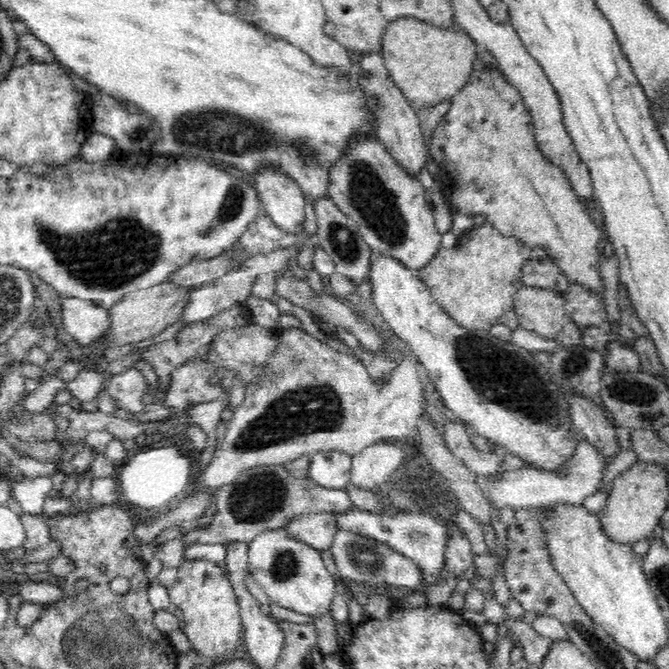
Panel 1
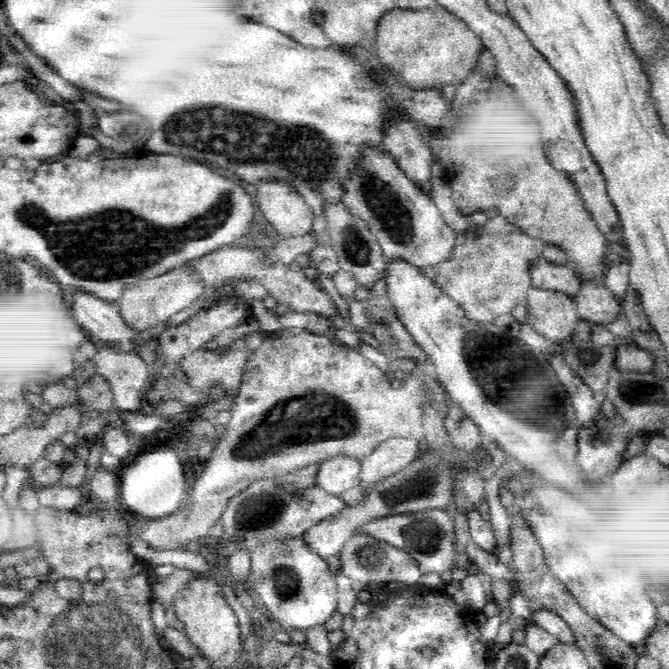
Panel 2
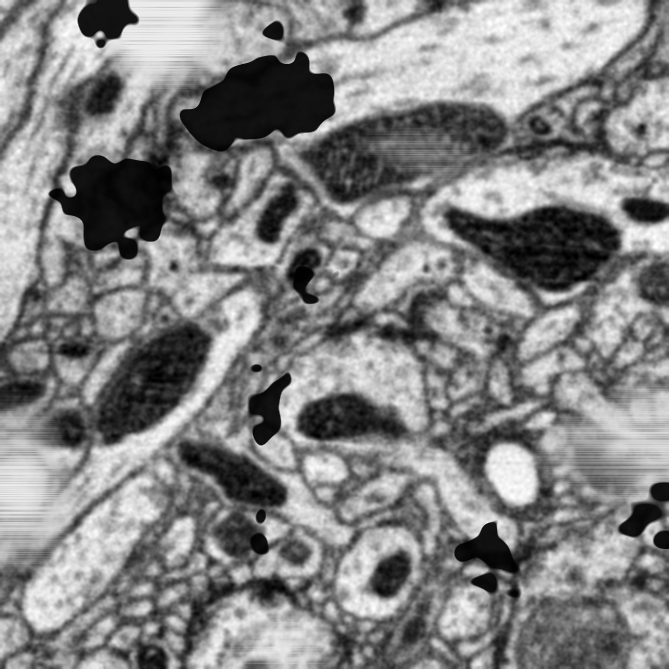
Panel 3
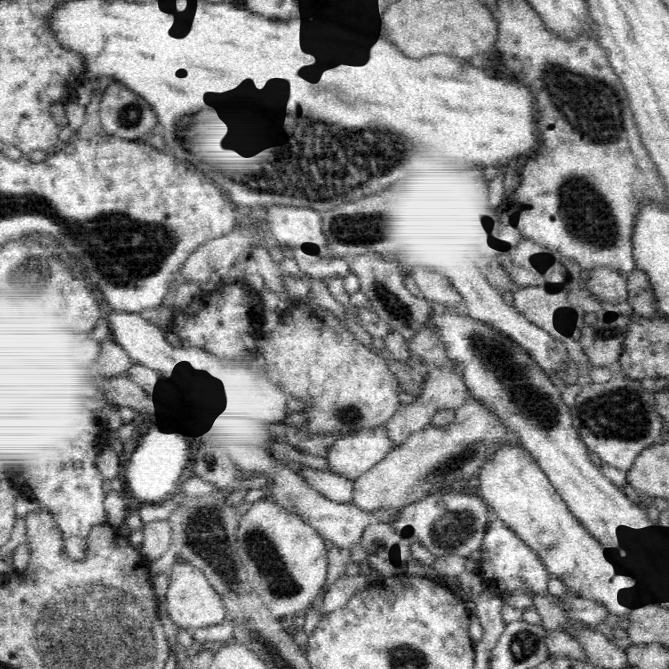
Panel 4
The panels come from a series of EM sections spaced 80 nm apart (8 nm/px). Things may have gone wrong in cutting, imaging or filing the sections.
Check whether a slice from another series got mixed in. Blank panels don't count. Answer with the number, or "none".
none

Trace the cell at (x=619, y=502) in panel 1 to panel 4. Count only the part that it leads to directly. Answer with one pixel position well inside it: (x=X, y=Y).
(x=660, y=471)

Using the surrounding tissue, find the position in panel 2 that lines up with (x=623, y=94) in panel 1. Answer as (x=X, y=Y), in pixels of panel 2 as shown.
(x=630, y=91)

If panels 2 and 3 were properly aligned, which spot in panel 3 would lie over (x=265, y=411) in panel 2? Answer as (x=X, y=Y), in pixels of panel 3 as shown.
(x=403, y=411)

